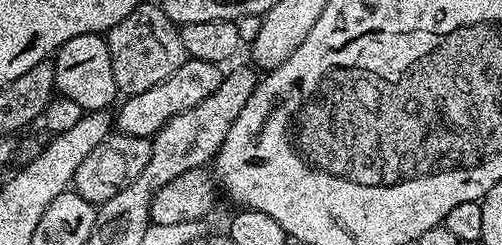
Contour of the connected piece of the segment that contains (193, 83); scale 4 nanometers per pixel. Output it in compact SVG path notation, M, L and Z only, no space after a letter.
M186 58L183 66L175 70L159 86L151 86L151 90L143 90L143 94L126 96L120 101L121 109L115 112L115 128L122 136L144 136L152 138L175 114L183 114L183 110L191 110L191 106L199 106L203 98L211 98L215 90L219 90L223 68L220 64L203 62Z

